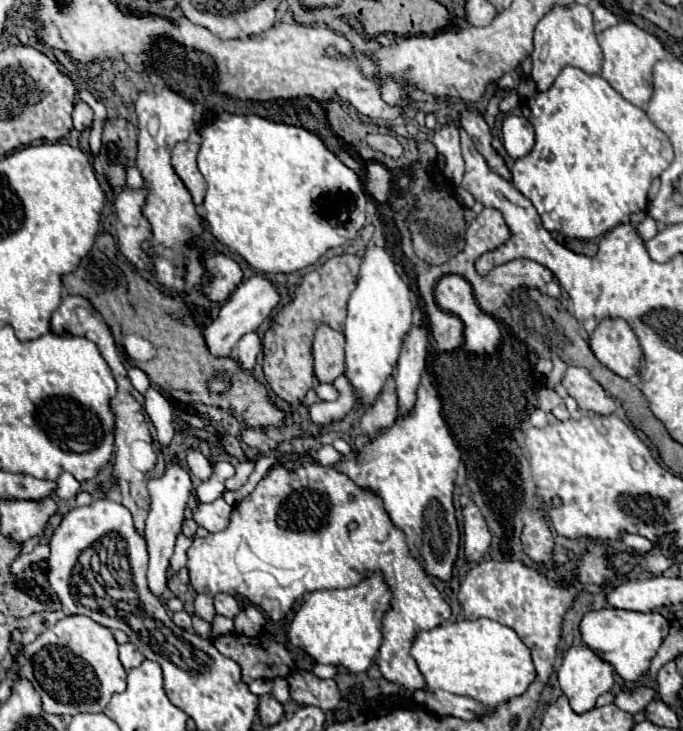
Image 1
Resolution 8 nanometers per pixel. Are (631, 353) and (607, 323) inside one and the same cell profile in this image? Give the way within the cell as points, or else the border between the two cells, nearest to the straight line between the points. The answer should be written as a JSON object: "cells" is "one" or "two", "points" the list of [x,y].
{"cells":"one","points":[[602,341]]}

